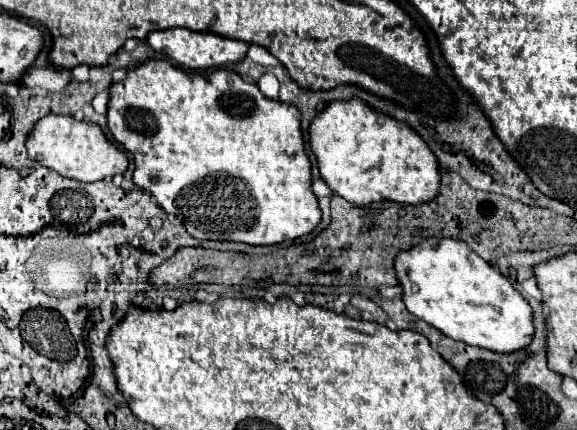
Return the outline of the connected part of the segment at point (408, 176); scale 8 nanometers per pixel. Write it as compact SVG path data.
M361 99L327 105L313 119L309 135L323 181L353 205L365 207L377 201L417 205L439 193L439 163L427 143L409 125L373 111Z

